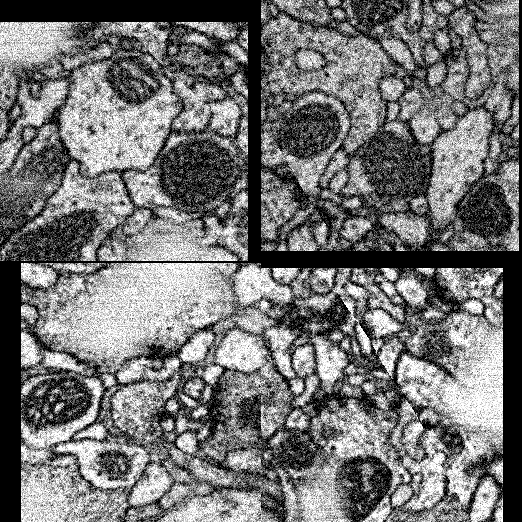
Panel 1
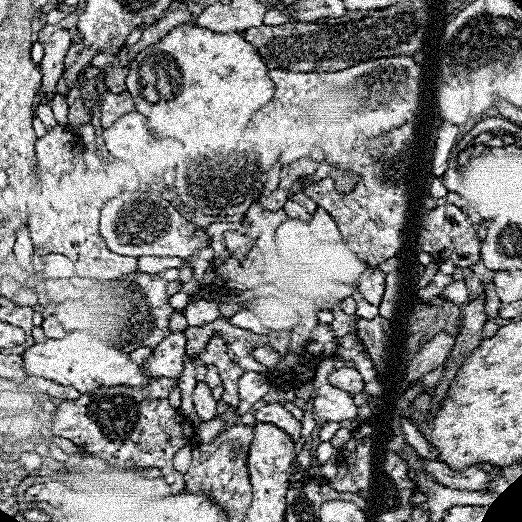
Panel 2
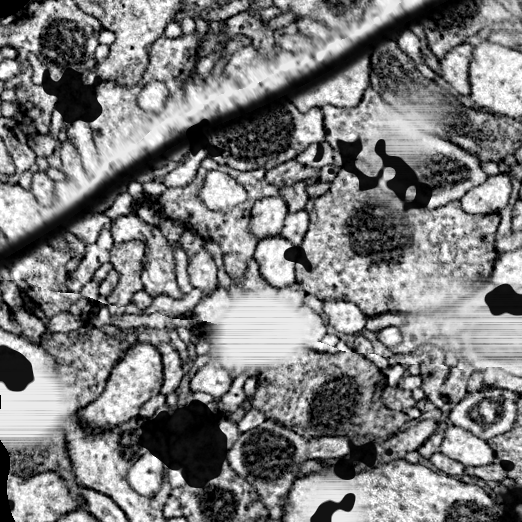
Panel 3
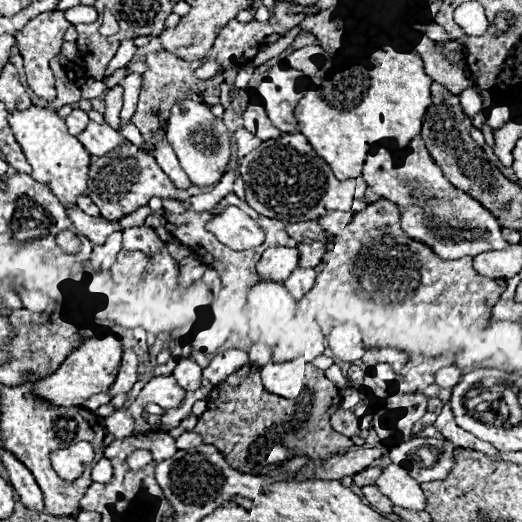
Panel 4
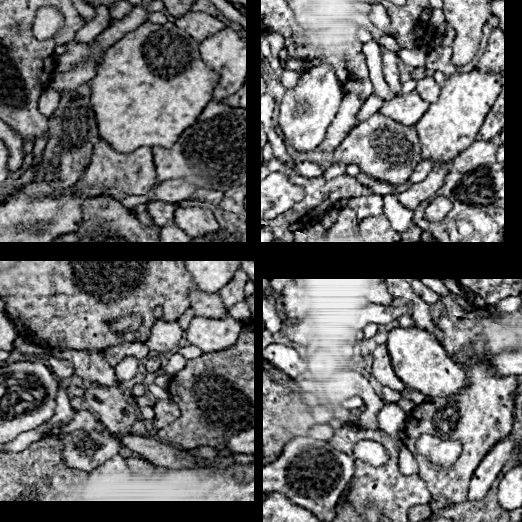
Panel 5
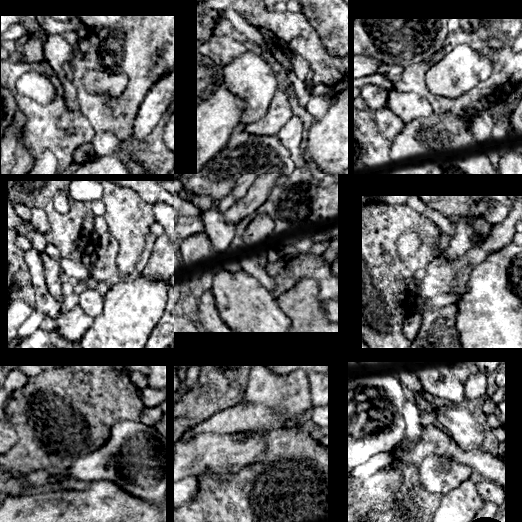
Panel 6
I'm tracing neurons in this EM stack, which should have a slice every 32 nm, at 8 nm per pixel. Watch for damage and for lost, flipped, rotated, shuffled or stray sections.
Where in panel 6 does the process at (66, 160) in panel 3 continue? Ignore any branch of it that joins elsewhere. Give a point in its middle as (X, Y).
(52, 270)

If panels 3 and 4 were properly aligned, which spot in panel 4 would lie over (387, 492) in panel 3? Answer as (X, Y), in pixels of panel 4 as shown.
(311, 508)

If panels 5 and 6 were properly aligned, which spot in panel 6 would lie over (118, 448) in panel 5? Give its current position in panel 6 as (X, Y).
(470, 472)

